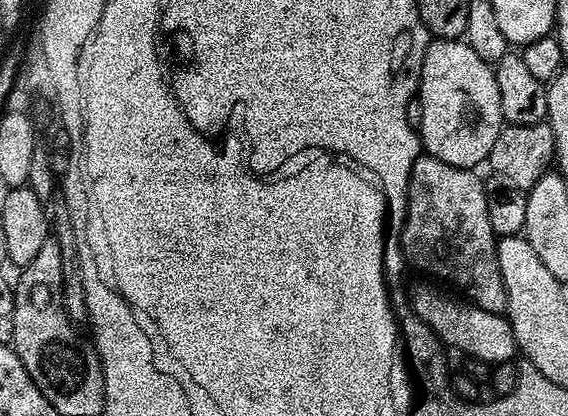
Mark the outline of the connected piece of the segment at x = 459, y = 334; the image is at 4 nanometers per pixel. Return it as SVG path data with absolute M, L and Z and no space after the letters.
M419 285L411 293L412 314L438 336L441 343L448 348L455 347L470 358L484 360L492 365L510 362L516 358L518 347L513 337L512 325L504 314L485 311L469 300L458 296L456 292L447 291L433 285Z

